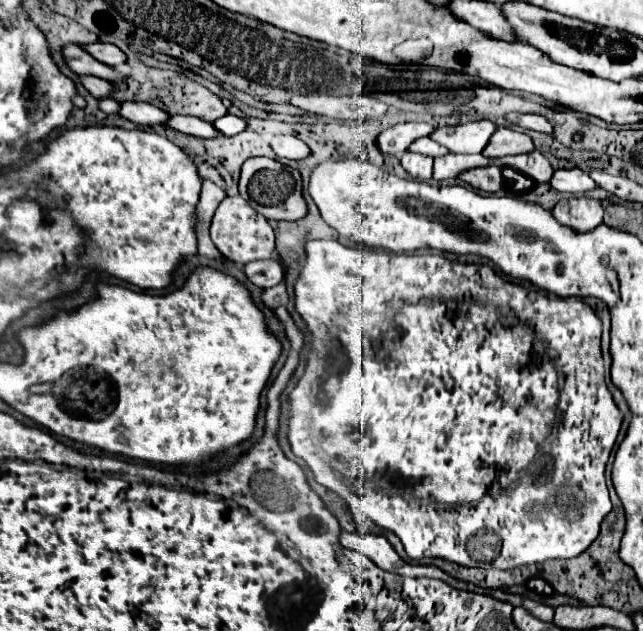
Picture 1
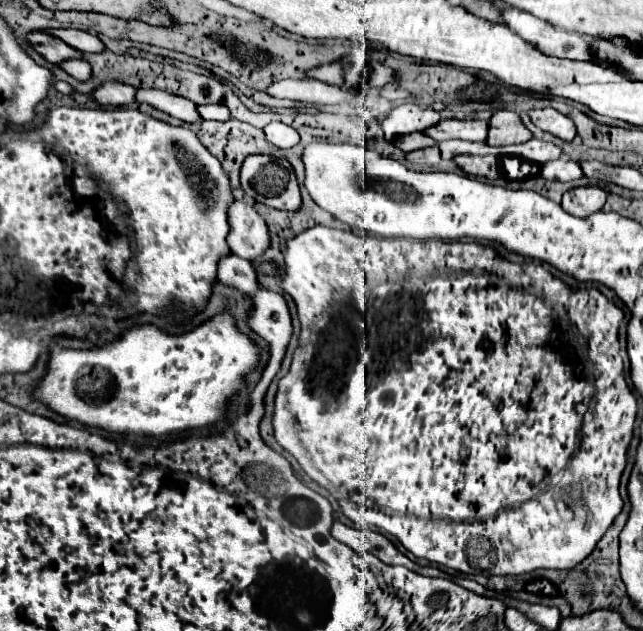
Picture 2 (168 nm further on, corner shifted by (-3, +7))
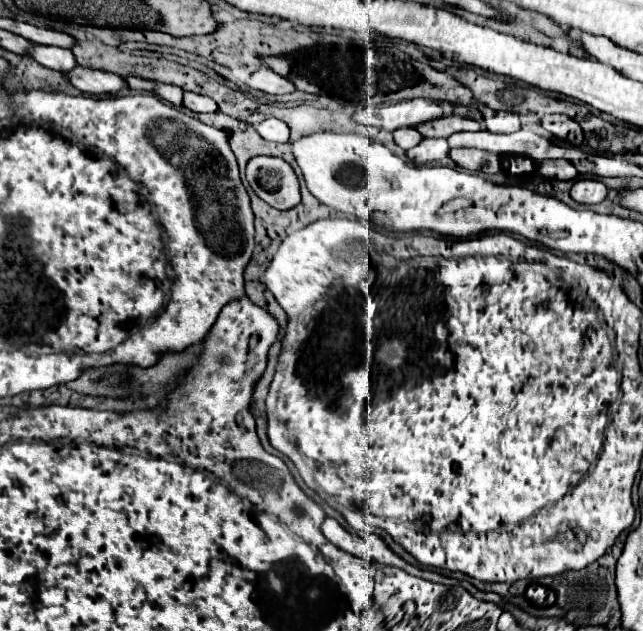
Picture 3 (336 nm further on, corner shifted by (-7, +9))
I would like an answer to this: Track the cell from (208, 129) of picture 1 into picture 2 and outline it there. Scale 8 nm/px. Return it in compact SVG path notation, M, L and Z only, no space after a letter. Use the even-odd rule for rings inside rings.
M138 89L136 91L136 101L138 103L148 103L160 111L170 113L172 117L184 121L184 123L196 123L202 121L196 105L180 95L172 95L168 91L160 91L160 89Z

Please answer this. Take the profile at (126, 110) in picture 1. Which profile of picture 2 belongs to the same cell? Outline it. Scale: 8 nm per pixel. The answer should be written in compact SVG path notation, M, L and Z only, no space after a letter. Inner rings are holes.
M104 83L98 85L92 91L92 99L100 105L110 105L110 107L124 107L124 105L132 105L134 103L134 95L136 89L132 85L126 83Z

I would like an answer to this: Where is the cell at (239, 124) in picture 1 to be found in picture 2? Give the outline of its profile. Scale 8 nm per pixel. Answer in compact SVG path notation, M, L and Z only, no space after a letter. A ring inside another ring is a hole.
M198 105L198 113L202 119L212 119L212 121L228 121L230 111L226 105Z

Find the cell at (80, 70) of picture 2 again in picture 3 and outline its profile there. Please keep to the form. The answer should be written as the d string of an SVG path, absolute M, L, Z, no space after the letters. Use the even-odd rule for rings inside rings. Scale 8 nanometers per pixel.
M36 45L32 47L32 55L40 65L56 69L56 71L72 71L74 67L78 67L78 61L74 57L74 53L70 49L62 49L62 47L48 47L48 45Z

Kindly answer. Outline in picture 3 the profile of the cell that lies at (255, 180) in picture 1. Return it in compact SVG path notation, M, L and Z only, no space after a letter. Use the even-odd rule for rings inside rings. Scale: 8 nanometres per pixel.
M252 157L246 165L246 179L252 191L274 209L286 211L300 203L298 177L280 157Z

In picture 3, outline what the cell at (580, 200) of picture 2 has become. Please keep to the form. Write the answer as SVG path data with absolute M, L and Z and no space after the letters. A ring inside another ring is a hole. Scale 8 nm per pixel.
M578 179L570 189L570 197L582 205L602 203L606 199L606 195L608 195L606 185L596 179Z

